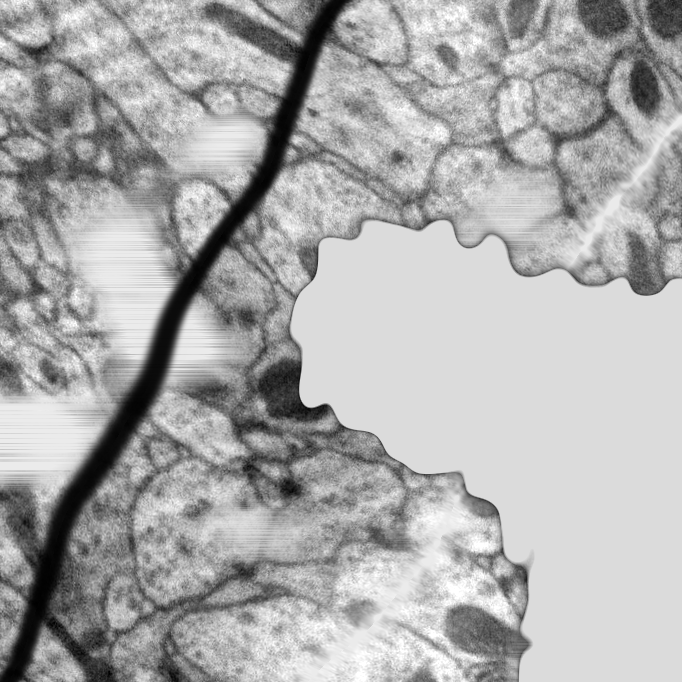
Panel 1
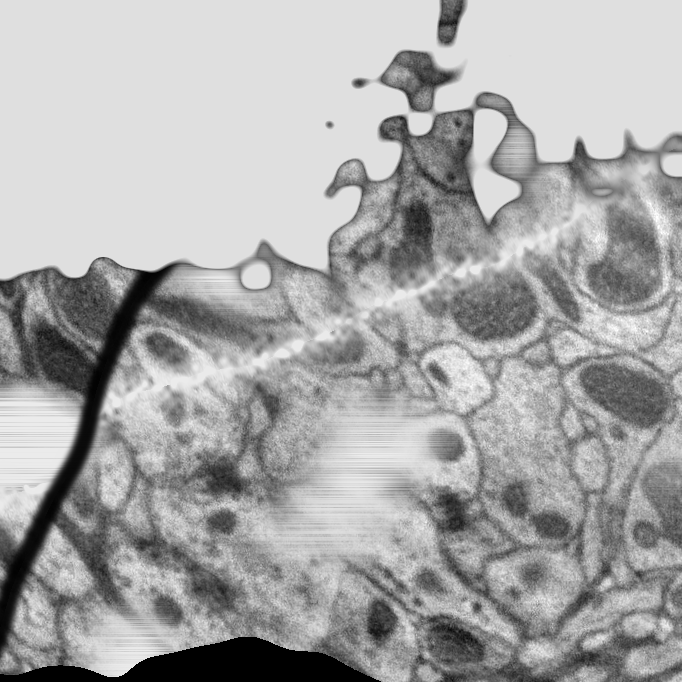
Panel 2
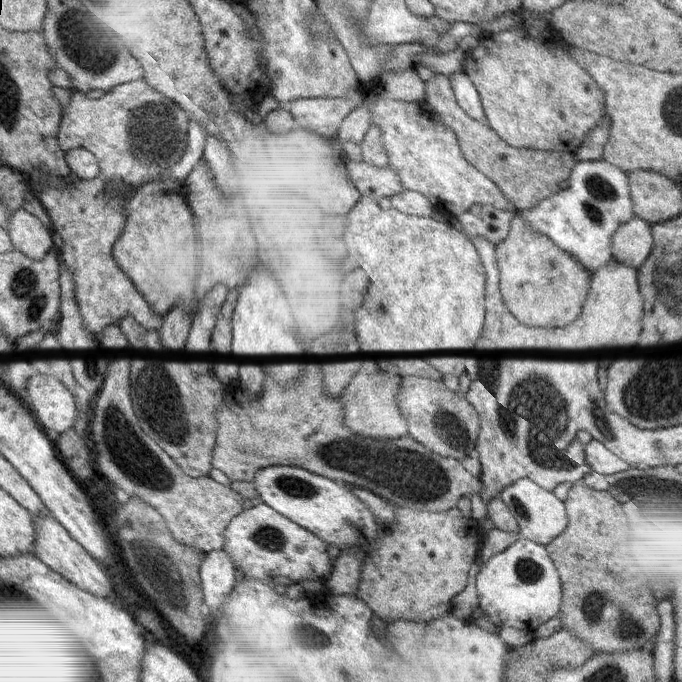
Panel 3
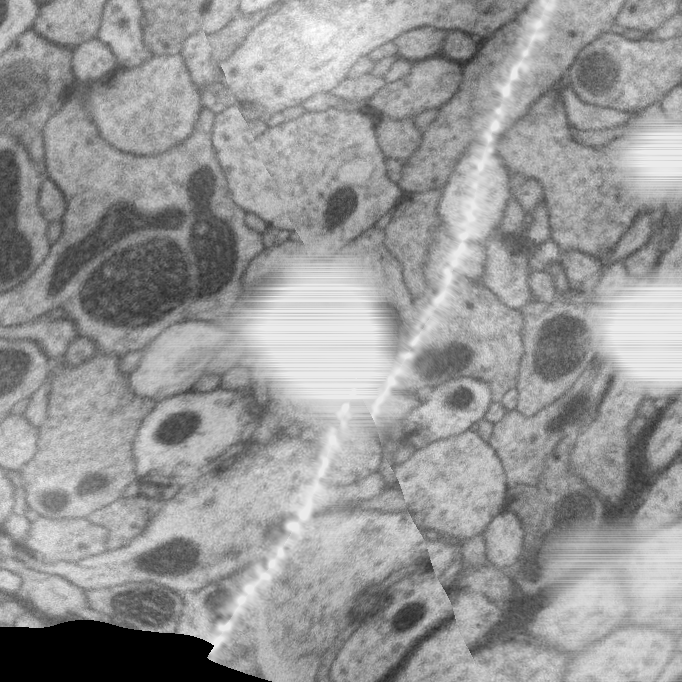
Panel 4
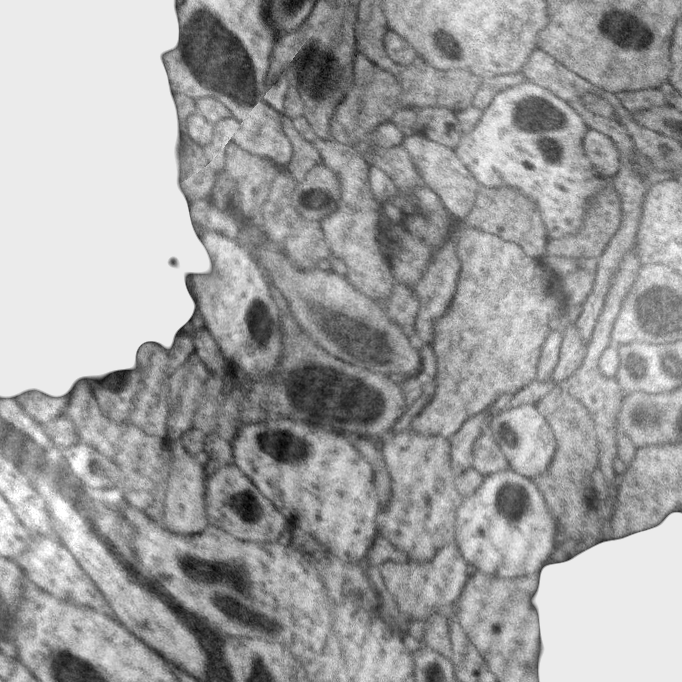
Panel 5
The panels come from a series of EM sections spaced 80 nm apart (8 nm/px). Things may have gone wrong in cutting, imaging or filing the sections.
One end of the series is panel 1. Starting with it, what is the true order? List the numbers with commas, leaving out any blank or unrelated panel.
1, 4, 2, 3, 5

